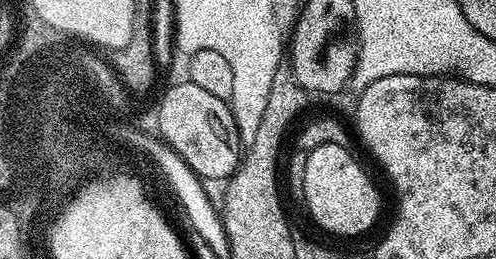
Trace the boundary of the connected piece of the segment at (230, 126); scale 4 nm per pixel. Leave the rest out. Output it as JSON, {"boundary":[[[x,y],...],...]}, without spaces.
{"boundary":[[[187,78],[182,79],[182,84],[173,84],[162,91],[159,97],[165,102],[161,106],[161,127],[165,132],[160,138],[170,145],[179,158],[185,160],[202,181],[228,181],[243,157],[241,135],[229,102],[215,98],[215,94],[202,90]]]}

